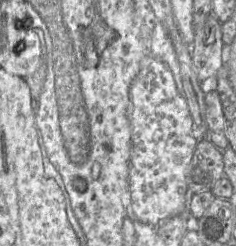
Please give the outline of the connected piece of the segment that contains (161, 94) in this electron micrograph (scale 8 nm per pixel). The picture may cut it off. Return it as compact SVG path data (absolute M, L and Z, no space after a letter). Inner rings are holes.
M152 54L142 60L140 70L130 85L128 119L131 131L128 188L132 213L137 220L157 226L165 219L188 211L191 193L188 190L187 172L198 140L186 98L179 93L170 69Z

